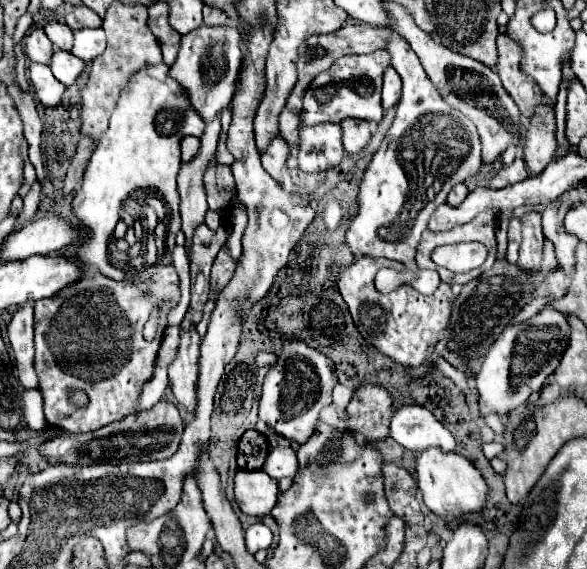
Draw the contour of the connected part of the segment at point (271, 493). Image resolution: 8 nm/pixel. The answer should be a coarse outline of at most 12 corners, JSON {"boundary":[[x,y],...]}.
{"boundary":[[238,470],[240,510],[266,516],[278,500],[278,482],[264,470]]}

